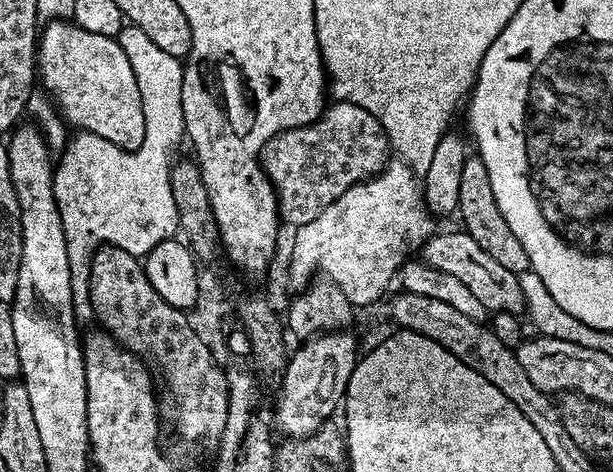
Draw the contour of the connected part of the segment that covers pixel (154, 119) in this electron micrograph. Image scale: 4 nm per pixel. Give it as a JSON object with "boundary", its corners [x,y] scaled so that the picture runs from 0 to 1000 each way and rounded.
{"boundary":[[[201,55],[189,81],[209,119],[215,155],[222,155],[222,180],[235,222],[235,299],[220,320],[201,320],[160,284],[129,275],[98,328],[101,347],[96,343],[88,358],[88,415],[111,519],[121,663],[134,680],[153,676],[147,644],[147,542],[162,523],[194,523],[235,544],[261,511],[285,504],[290,489],[277,350],[303,275],[297,229],[300,133],[268,112],[227,57]]]}

